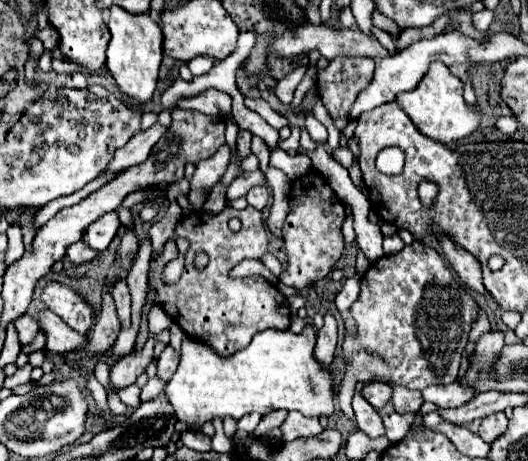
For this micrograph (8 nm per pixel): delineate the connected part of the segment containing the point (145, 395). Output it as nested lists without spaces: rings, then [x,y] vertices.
[[[158,377],[148,379],[148,383],[142,387],[142,401],[150,401],[150,399],[154,399],[158,393],[164,391],[164,387],[166,387],[166,383],[160,381]]]

